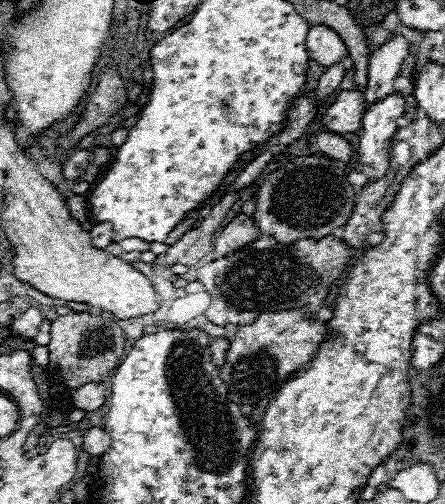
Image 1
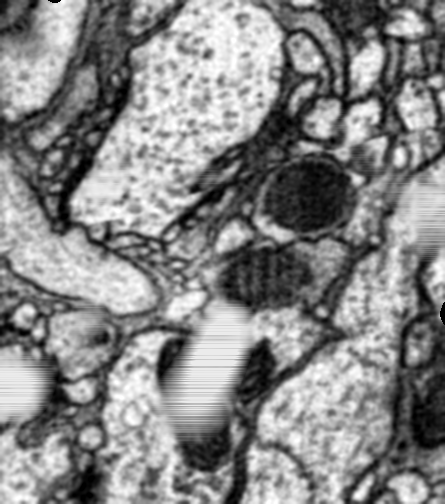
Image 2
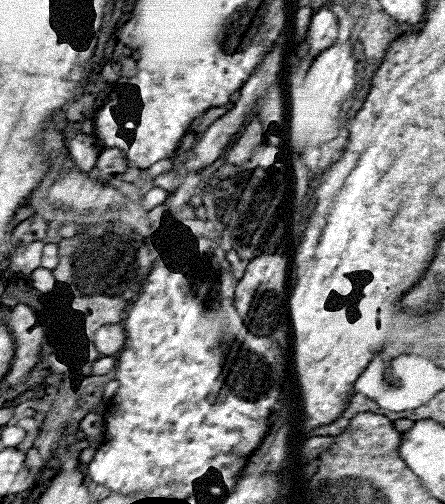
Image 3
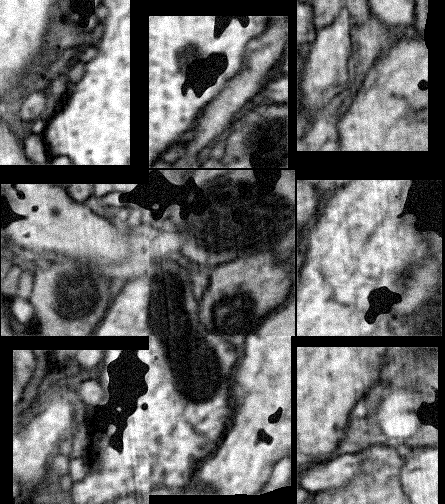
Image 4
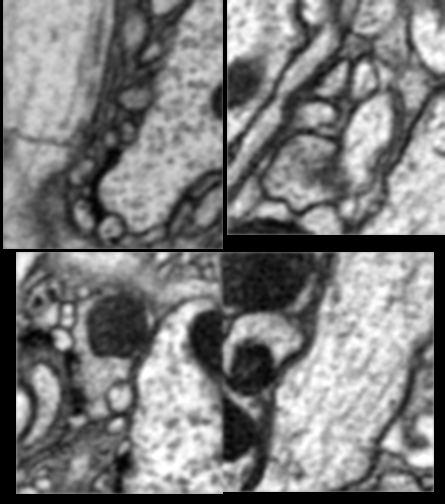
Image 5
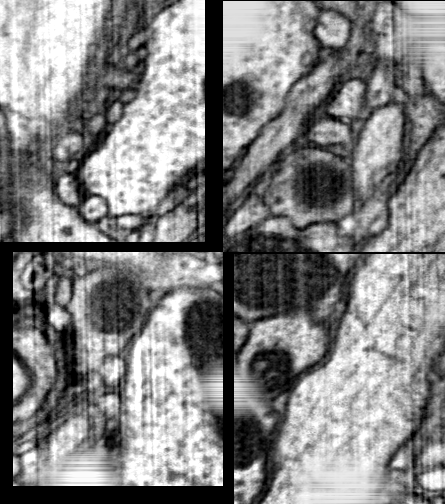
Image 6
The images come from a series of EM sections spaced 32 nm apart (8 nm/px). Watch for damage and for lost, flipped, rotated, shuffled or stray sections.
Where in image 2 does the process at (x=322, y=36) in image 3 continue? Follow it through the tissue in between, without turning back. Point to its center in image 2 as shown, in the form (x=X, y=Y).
(x=366, y=69)

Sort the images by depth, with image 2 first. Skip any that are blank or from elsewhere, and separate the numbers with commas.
2, 1, 4, 6, 5, 3

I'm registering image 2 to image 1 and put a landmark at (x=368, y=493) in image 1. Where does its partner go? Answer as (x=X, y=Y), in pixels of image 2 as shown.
(x=360, y=493)

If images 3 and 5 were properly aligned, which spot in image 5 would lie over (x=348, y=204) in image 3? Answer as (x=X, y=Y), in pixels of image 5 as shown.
(x=368, y=261)

